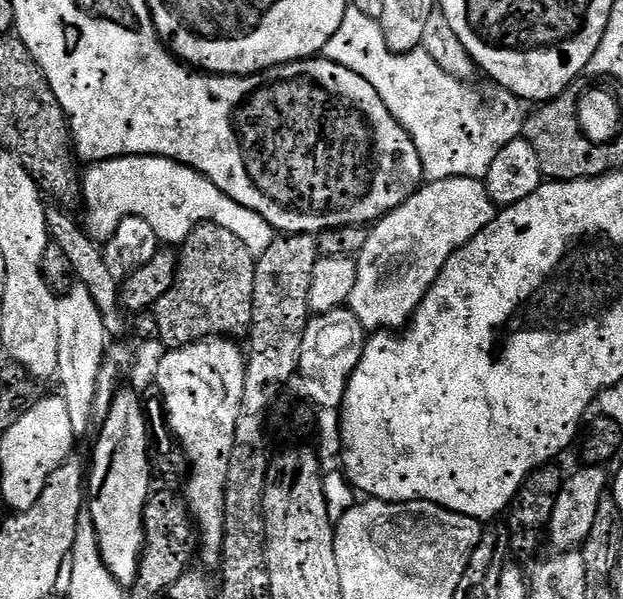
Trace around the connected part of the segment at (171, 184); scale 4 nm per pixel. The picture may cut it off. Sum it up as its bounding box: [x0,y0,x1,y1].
[82,155,278,256]

